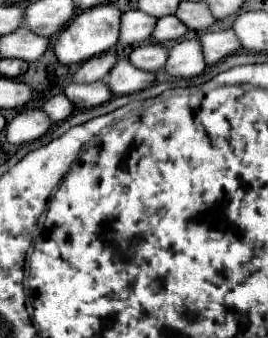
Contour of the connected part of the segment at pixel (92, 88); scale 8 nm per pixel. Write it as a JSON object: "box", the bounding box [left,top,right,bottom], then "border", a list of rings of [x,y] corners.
{"box":[65,81,113,109],"border":[[[101,81],[97,83],[83,83],[83,85],[75,85],[71,83],[69,87],[65,87],[65,97],[69,97],[69,101],[77,107],[77,109],[89,109],[89,107],[97,107],[103,105],[105,101],[109,101],[113,95],[109,93],[109,87]]]}

